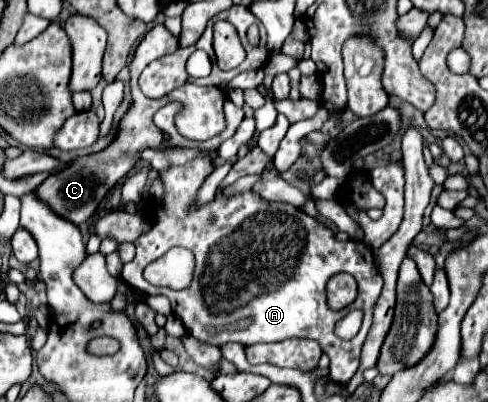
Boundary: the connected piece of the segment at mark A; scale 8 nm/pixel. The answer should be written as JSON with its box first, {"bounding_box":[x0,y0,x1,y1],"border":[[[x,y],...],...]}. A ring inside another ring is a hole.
{"bounding_box":[121,100,383,384],"border":[[[227,100],[225,102],[225,122],[227,122],[225,130],[219,132],[217,136],[205,140],[205,142],[193,142],[193,140],[183,138],[177,132],[173,118],[175,118],[175,102],[165,104],[155,114],[155,126],[167,136],[165,148],[197,148],[201,152],[201,156],[197,156],[197,158],[193,158],[193,160],[189,160],[189,162],[185,162],[181,166],[169,166],[165,170],[159,170],[159,180],[163,182],[163,190],[165,192],[163,192],[161,200],[155,200],[151,206],[143,208],[151,228],[135,240],[137,256],[123,266],[123,272],[121,272],[123,282],[129,288],[145,292],[149,296],[151,294],[165,294],[165,296],[169,296],[171,306],[173,306],[173,314],[185,324],[187,332],[193,338],[209,342],[213,346],[221,346],[225,342],[239,342],[243,346],[251,346],[251,344],[259,344],[259,342],[281,342],[281,340],[287,340],[287,338],[311,338],[311,340],[319,342],[321,350],[325,354],[329,354],[329,358],[331,358],[331,380],[347,384],[353,378],[353,374],[357,372],[357,368],[359,368],[361,346],[363,346],[365,336],[367,336],[369,326],[371,326],[371,306],[377,302],[377,298],[381,294],[381,288],[383,288],[383,278],[381,278],[381,274],[379,274],[379,270],[375,266],[373,250],[367,244],[357,242],[357,240],[339,242],[335,238],[333,230],[329,226],[325,226],[323,222],[319,222],[317,218],[311,218],[303,210],[299,210],[299,208],[295,208],[291,204],[285,204],[285,202],[267,202],[267,200],[259,198],[251,190],[235,194],[235,196],[229,196],[229,198],[223,198],[223,190],[219,188],[211,202],[197,206],[195,204],[197,192],[199,192],[201,184],[207,180],[207,176],[215,170],[215,160],[209,158],[209,154],[217,152],[221,142],[231,138],[237,132],[239,124],[243,120],[243,110],[237,108],[231,100]],[[173,246],[189,248],[195,254],[193,280],[191,280],[191,284],[185,290],[179,290],[179,292],[169,290],[169,288],[151,286],[143,278],[143,268],[149,262],[153,262],[159,256],[163,256]],[[339,272],[347,272],[347,274],[351,274],[357,280],[359,294],[357,294],[355,302],[349,308],[343,308],[341,312],[333,312],[327,306],[325,284],[327,284],[327,280],[331,276],[335,276]],[[355,308],[363,310],[361,330],[357,332],[355,338],[341,340],[335,334],[335,324],[343,316],[347,316],[347,312],[351,312]],[[241,318],[251,318],[253,320],[249,324],[249,328],[245,328],[245,330],[229,330],[229,332],[223,332],[223,334],[209,334],[207,332],[209,326],[229,326],[229,324],[233,324],[233,322],[237,322]]]}

